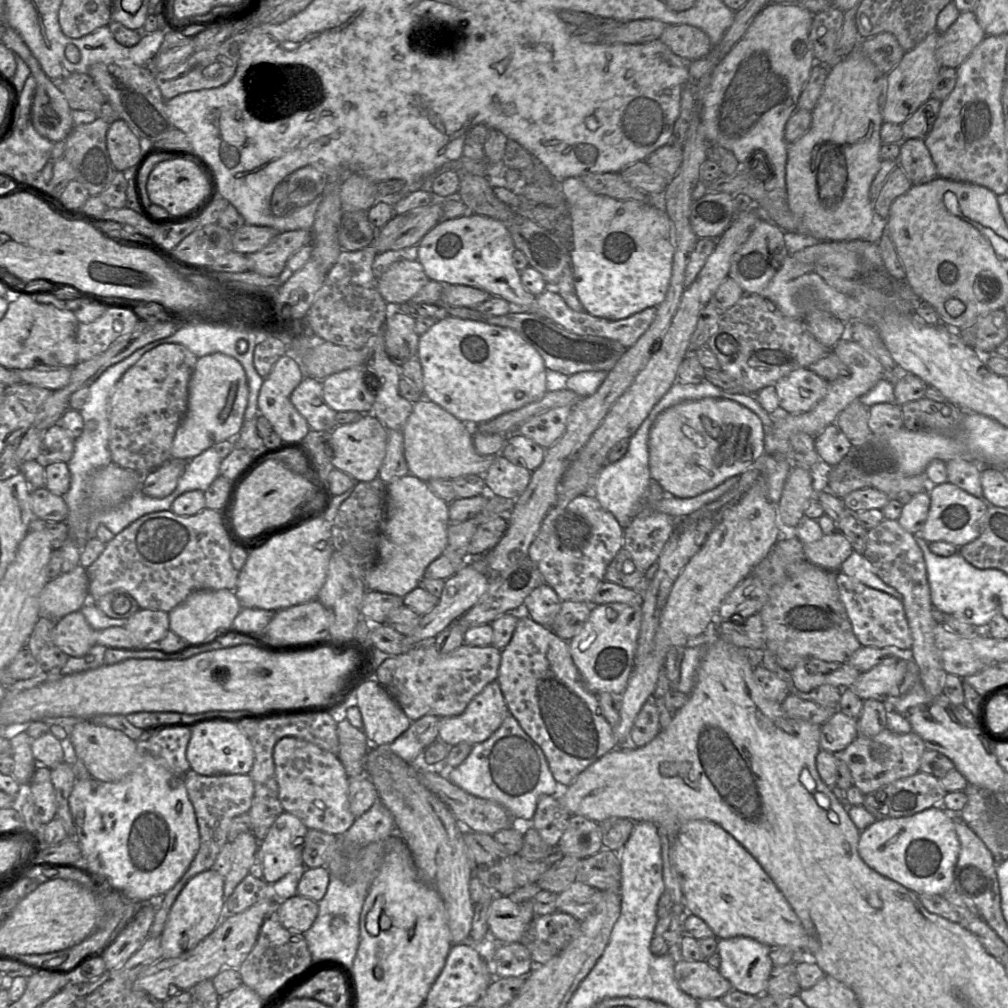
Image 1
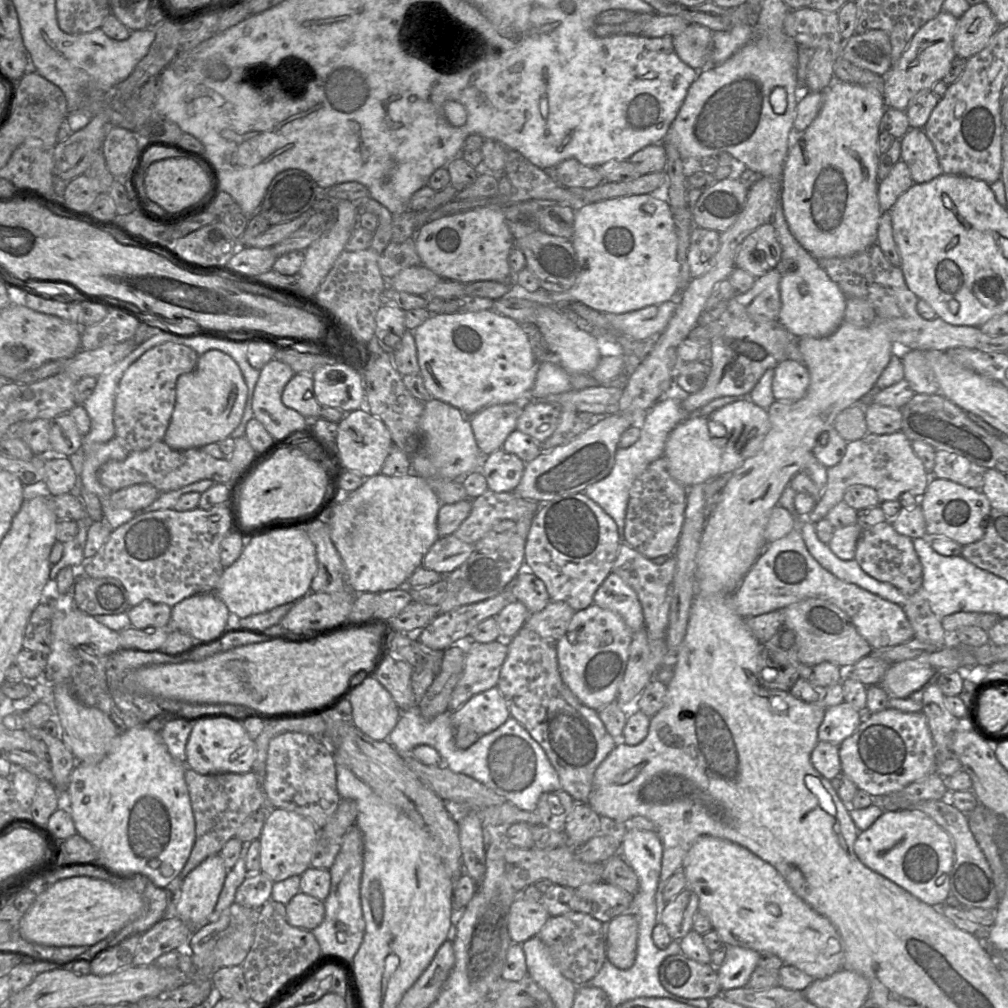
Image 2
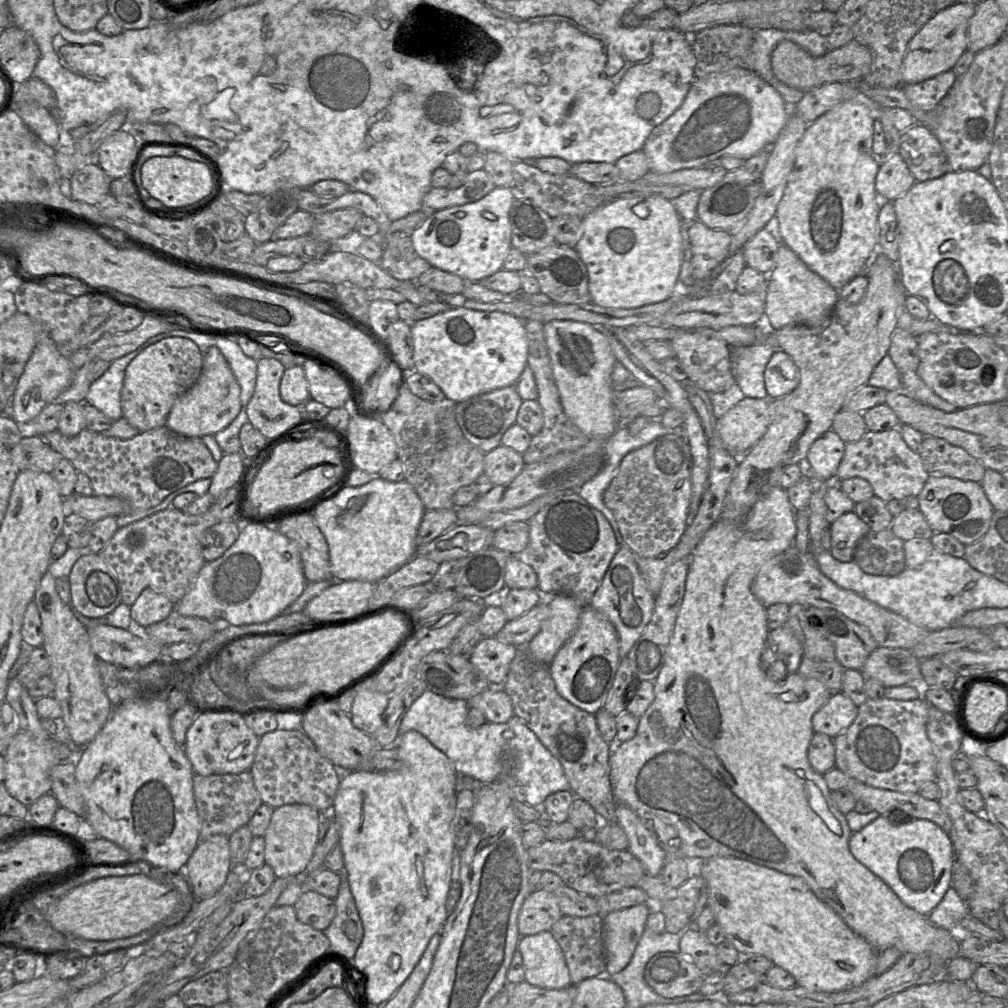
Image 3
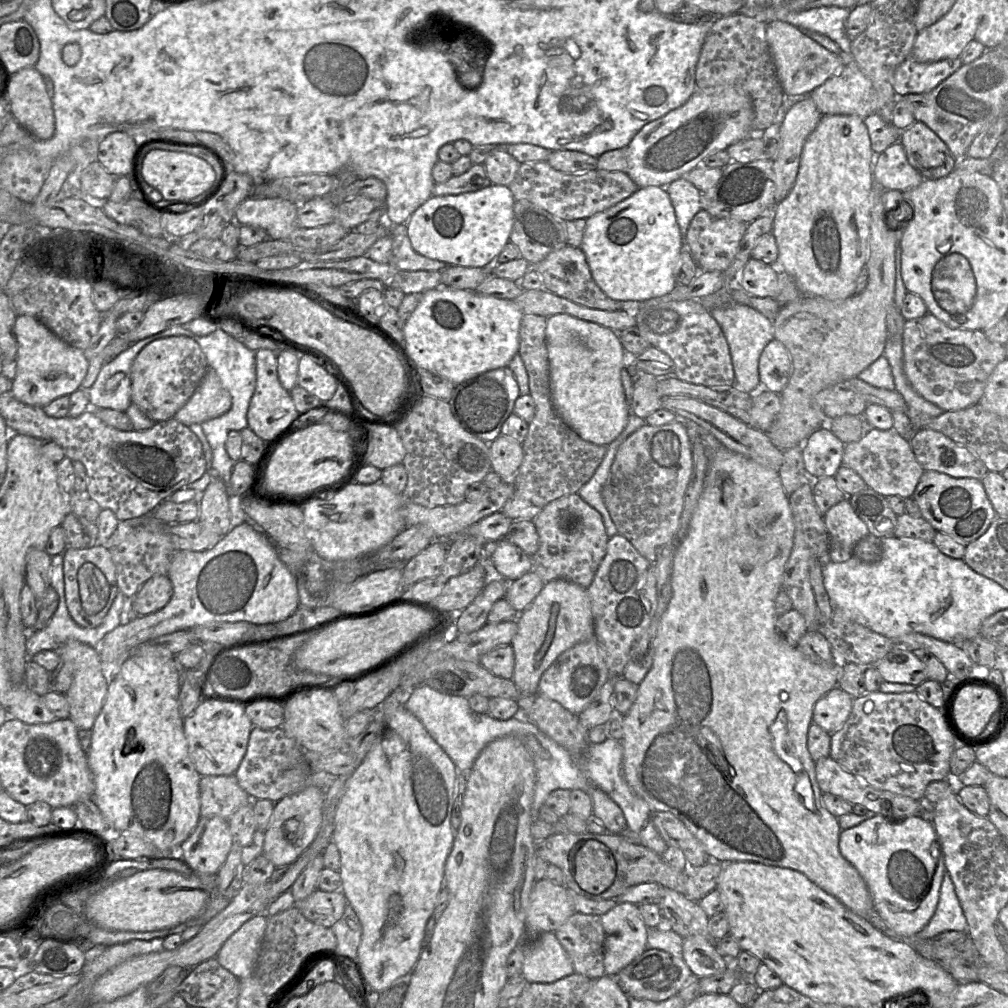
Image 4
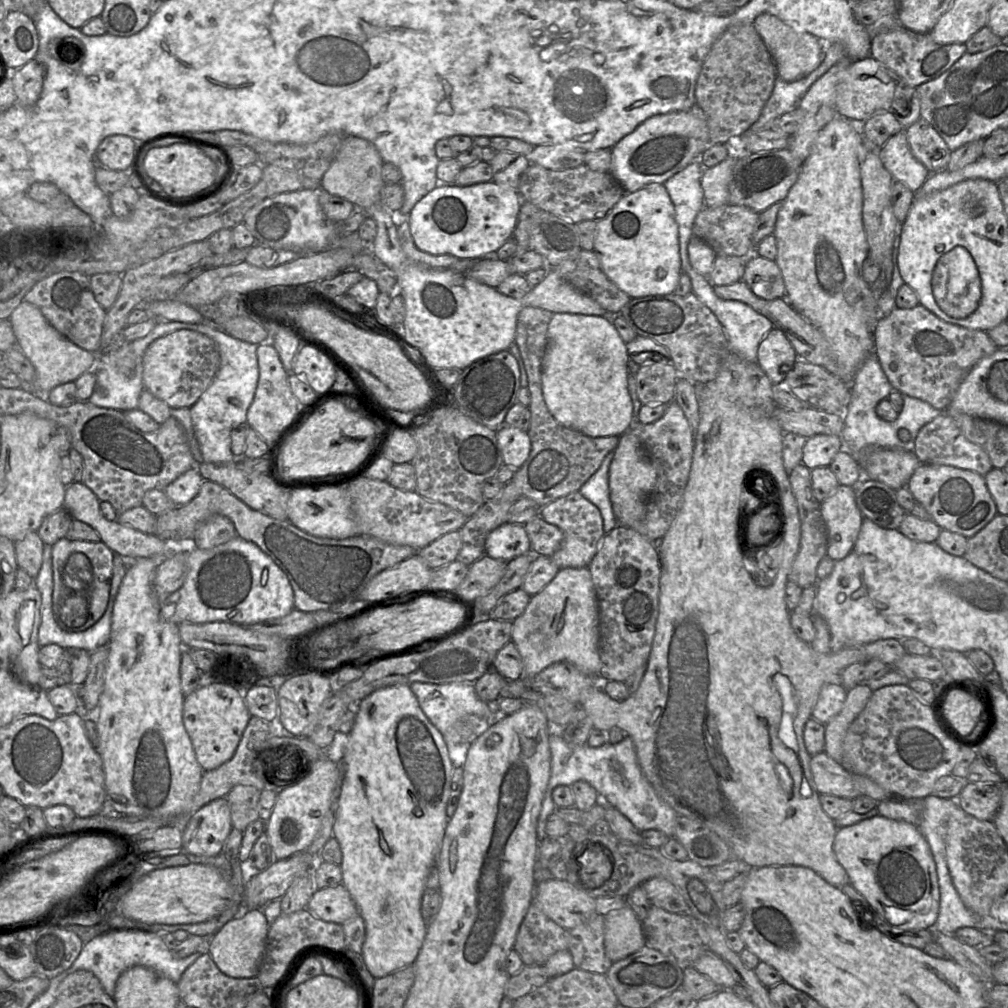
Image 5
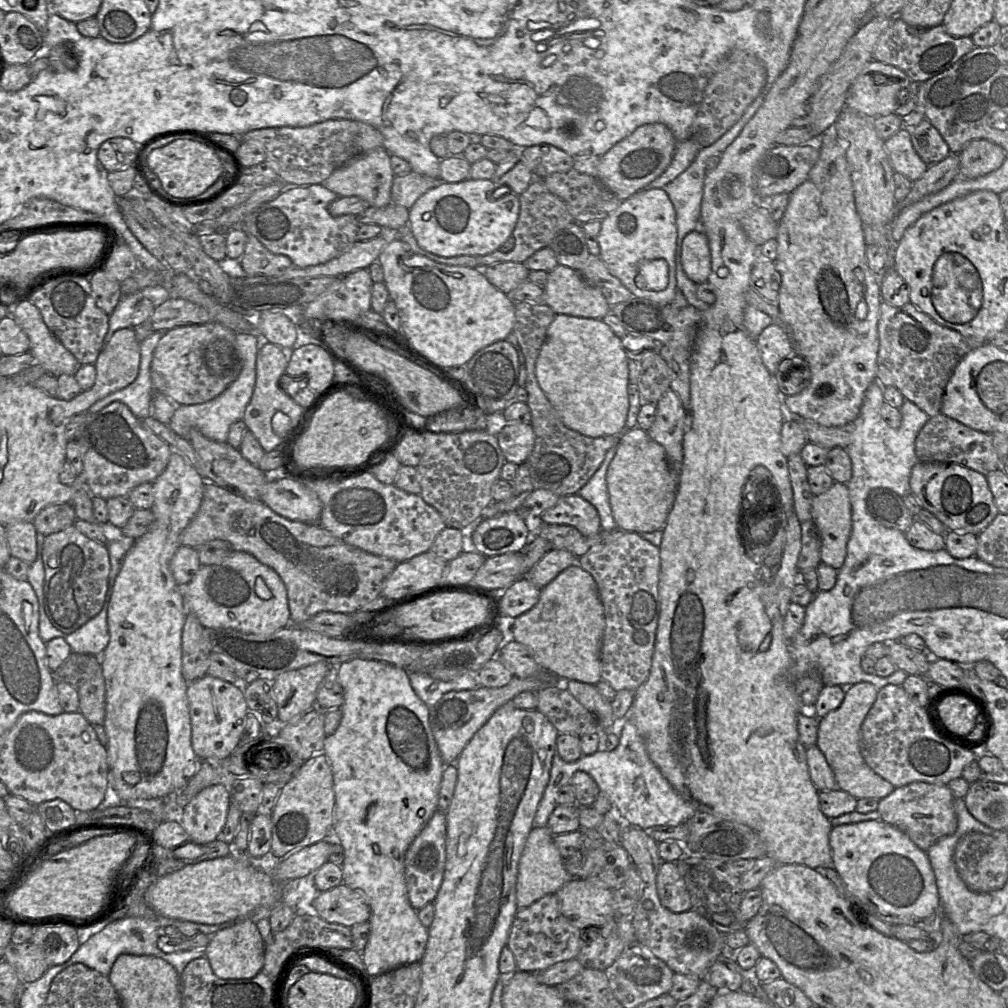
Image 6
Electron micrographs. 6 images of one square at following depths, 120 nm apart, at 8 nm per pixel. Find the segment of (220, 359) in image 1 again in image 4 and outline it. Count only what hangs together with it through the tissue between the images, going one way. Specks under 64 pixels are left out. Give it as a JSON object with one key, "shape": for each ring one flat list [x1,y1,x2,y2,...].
{"shape":[[208,367,196,391,174,418,188,427,191,424,202,424,225,414,231,404,230,393,224,388,216,372]]}

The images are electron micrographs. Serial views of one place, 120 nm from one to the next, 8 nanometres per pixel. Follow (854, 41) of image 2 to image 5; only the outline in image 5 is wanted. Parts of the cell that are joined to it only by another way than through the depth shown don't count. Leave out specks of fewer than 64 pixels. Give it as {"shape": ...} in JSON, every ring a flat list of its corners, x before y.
{"shape":[[762,13,754,20,754,27,776,64,776,73,786,82,795,82,816,70,823,57,825,43,810,33,796,32,774,15]]}

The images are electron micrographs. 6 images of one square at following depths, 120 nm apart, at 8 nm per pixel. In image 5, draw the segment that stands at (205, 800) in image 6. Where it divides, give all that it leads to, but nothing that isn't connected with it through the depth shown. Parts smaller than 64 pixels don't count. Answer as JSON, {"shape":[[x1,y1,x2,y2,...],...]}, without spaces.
{"shape":[[227,798,212,800,199,808,184,824,182,850,198,856,216,856,222,852,232,828]]}

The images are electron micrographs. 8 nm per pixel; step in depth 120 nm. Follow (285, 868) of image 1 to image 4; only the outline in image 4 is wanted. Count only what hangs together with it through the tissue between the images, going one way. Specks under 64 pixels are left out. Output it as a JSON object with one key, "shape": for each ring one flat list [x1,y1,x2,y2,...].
{"shape":[[306,787,275,802,270,824,265,830,263,854,276,866,295,861,312,843,322,820,325,790]]}

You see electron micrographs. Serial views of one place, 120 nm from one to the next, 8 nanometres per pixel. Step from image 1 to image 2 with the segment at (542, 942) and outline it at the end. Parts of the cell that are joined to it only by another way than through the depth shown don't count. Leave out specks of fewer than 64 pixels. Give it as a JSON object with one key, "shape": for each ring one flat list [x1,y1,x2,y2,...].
{"shape":[[570,911,550,916,537,937,548,947,554,964,577,987,586,985,600,971,606,958,606,924,589,914]]}

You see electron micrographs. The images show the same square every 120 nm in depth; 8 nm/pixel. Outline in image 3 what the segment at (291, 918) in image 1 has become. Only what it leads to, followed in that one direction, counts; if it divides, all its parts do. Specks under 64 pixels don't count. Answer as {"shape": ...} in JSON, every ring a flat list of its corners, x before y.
{"shape":[[305,888,293,905,297,919,319,931,325,930,336,914,335,900]]}

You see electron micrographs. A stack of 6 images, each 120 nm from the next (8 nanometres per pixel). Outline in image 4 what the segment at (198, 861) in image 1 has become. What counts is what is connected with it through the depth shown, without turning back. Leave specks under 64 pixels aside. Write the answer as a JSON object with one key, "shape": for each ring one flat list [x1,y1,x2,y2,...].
{"shape":[[234,774,201,776,199,788,202,817,218,816,228,820,237,809,253,803,252,798,239,786]]}

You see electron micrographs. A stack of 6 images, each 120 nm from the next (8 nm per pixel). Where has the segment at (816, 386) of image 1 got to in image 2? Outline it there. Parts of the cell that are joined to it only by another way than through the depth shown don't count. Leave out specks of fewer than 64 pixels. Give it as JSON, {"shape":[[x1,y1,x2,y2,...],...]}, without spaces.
{"shape":[[785,359,773,370,772,392,776,401,793,402,805,396,810,374,803,363]]}

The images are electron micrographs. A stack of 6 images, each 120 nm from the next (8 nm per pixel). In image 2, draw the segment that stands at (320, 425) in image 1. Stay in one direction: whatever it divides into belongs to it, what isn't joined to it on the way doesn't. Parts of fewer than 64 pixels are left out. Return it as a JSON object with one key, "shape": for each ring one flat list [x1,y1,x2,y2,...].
{"shape":[[295,374,285,386,281,400,305,418,320,418,322,406,314,395,312,374]]}

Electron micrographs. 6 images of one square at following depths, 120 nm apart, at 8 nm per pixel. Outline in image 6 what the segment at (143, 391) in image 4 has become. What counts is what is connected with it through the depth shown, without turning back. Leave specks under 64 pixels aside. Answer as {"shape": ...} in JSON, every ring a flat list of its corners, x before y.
{"shape":[[215,321,167,330,155,348,151,362,154,390,164,394,175,405,201,404,217,397,242,370,235,337,234,331]]}

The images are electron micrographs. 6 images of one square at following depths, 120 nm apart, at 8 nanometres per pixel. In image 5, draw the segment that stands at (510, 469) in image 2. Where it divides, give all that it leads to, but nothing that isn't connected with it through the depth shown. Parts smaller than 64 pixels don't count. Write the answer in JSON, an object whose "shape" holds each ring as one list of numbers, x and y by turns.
{"shape":[[502,425,497,430,497,441,505,465,520,468,531,452,528,432]]}

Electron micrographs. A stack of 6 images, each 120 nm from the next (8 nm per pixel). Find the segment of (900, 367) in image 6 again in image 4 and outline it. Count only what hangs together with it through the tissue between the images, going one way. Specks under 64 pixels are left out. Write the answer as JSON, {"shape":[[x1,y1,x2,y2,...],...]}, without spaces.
{"shape":[[929,312,905,322,902,348,904,373,910,385,944,411,977,405,994,368,1006,359,1005,346,988,340,983,331,951,328]]}

